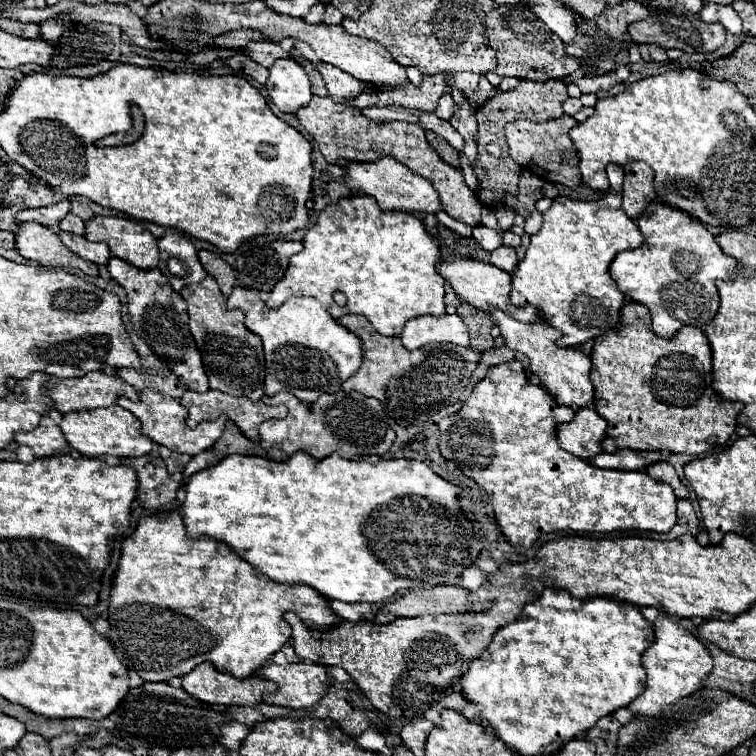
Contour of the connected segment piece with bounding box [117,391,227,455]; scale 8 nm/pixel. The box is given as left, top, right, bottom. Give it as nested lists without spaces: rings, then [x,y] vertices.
[[[141,391],[139,393],[139,401],[129,401],[127,397],[119,397],[117,405],[121,405],[127,411],[131,411],[141,421],[141,433],[147,435],[153,443],[163,445],[163,447],[167,447],[171,451],[187,453],[187,455],[197,455],[197,453],[205,451],[205,449],[209,449],[221,437],[221,433],[225,429],[225,423],[227,423],[227,417],[221,415],[219,419],[203,421],[195,429],[189,429],[185,425],[187,409],[179,401],[175,401],[173,397],[161,395],[161,393],[153,393],[153,391]]]

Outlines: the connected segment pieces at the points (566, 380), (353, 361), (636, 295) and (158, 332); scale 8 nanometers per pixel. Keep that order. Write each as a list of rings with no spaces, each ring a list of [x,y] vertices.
[[[491,311],[491,315],[495,317],[501,335],[505,337],[505,345],[509,349],[515,349],[523,355],[529,357],[531,361],[531,371],[541,379],[541,385],[561,403],[561,405],[569,405],[575,409],[581,407],[589,407],[593,403],[593,383],[589,379],[591,373],[591,357],[585,355],[583,351],[575,349],[575,347],[557,347],[555,341],[561,339],[561,331],[553,329],[551,325],[543,323],[543,325],[535,325],[535,323],[521,323],[501,311]]]
[[[235,287],[227,297],[227,309],[241,309],[245,313],[245,325],[251,333],[259,335],[265,351],[265,395],[275,395],[279,391],[289,391],[301,401],[317,401],[323,393],[339,391],[343,381],[347,381],[353,371],[361,365],[361,341],[355,333],[341,327],[333,317],[323,309],[323,305],[313,297],[291,297],[281,307],[267,307],[257,291]]]
[[[659,201],[647,205],[637,225],[645,243],[635,251],[621,251],[611,263],[611,277],[627,299],[649,307],[657,335],[675,337],[685,325],[705,329],[719,309],[715,281],[729,277],[737,259],[723,253],[715,237],[695,217]]]
[[[111,257],[107,263],[107,269],[111,277],[127,293],[129,313],[131,313],[131,321],[135,325],[137,335],[169,365],[169,369],[183,381],[187,389],[197,393],[209,391],[207,375],[201,363],[201,353],[197,351],[195,341],[187,327],[187,303],[177,291],[171,289],[167,277],[163,277],[163,273],[157,267],[143,271],[119,257]]]

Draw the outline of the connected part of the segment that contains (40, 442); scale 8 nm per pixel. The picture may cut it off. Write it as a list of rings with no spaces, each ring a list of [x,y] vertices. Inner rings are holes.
[[[49,415],[41,417],[41,423],[37,425],[37,429],[33,429],[29,433],[15,433],[13,441],[17,445],[31,447],[37,457],[55,455],[55,453],[67,451],[67,447],[69,447],[61,429],[55,425],[55,421]]]

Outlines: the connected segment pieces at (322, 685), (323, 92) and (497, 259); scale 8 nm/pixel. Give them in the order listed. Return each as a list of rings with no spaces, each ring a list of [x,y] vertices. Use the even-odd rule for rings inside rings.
[[[267,663],[257,669],[255,675],[275,681],[279,687],[275,693],[263,697],[263,701],[269,705],[283,705],[291,709],[313,707],[329,691],[327,669],[317,663]]]
[[[293,49],[293,51],[295,51],[295,57],[297,57],[297,59],[301,59],[301,65],[307,69],[307,75],[309,75],[309,81],[311,81],[311,91],[313,91],[315,95],[327,97],[327,87],[325,87],[325,83],[323,83],[321,75],[313,69],[313,65],[311,65],[305,57],[301,57],[301,53],[299,53],[297,49]]]
[[[501,245],[499,249],[495,249],[491,253],[491,263],[497,265],[499,269],[503,269],[503,271],[513,271],[515,265],[517,265],[517,253],[515,253],[513,247]]]

